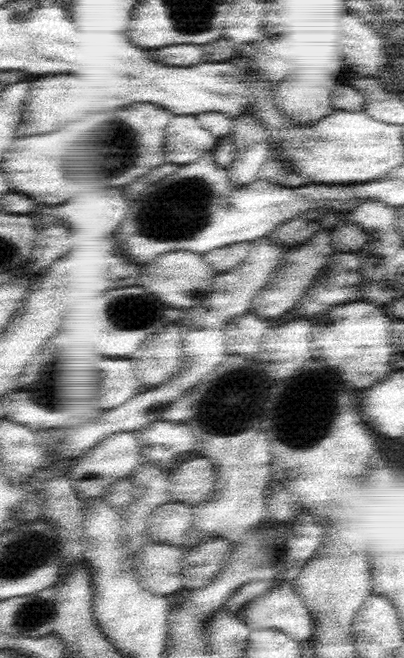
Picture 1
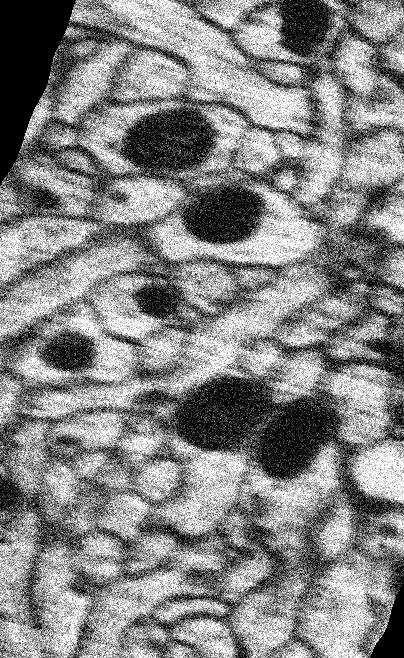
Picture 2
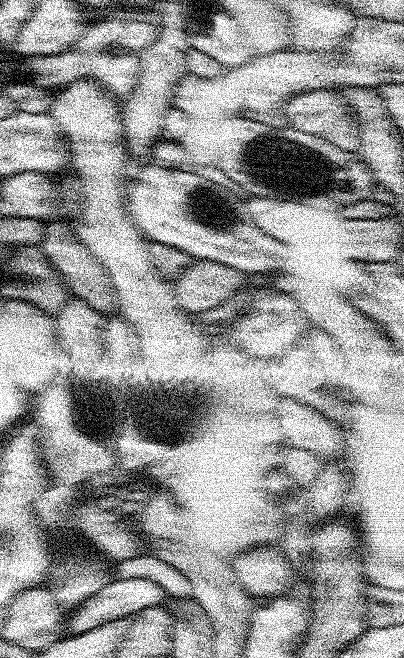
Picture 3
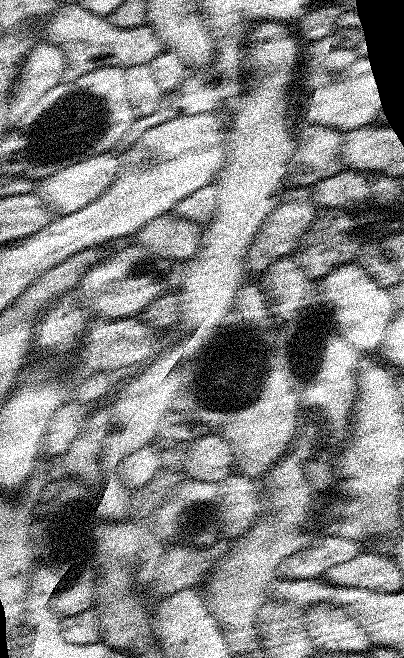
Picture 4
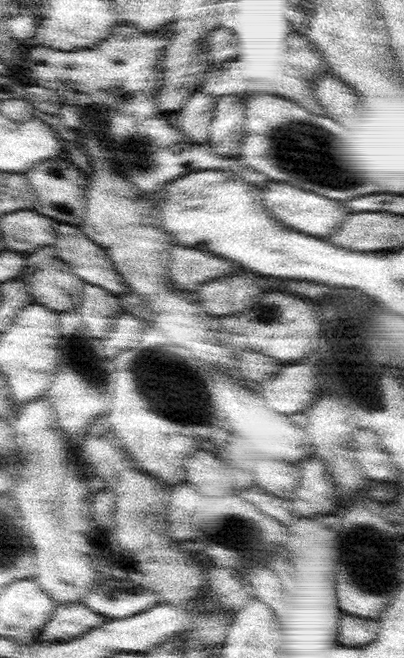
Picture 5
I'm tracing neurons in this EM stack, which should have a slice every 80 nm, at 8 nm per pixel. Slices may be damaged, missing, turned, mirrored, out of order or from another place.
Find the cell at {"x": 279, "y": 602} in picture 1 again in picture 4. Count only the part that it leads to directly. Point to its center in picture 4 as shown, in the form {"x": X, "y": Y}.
{"x": 376, "y": 572}

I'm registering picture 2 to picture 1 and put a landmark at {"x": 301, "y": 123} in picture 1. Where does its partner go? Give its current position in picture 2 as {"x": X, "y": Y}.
{"x": 372, "y": 171}

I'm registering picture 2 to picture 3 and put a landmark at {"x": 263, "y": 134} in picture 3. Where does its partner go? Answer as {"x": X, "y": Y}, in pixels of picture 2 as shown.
{"x": 200, "y": 115}

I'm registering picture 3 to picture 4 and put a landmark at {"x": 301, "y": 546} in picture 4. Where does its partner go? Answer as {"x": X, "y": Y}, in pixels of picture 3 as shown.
{"x": 162, "y": 560}

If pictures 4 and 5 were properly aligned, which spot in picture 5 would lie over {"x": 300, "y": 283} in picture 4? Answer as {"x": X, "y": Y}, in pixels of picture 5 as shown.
{"x": 85, "y": 315}

